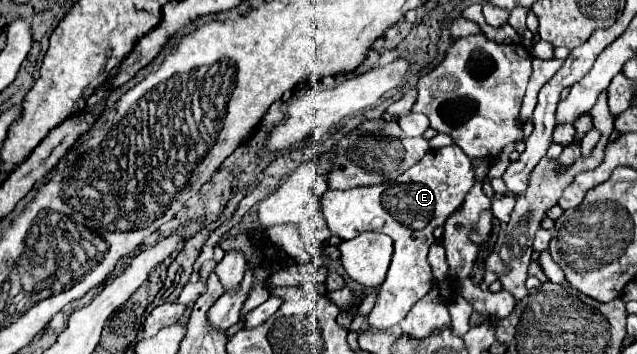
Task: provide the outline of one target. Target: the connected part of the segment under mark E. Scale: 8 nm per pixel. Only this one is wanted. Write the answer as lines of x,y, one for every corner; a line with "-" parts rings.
459,145
429,151
421,161
409,167
397,179
371,187
355,187
347,191
327,191
321,207
327,227
339,239
353,239
363,231
379,231
393,239
394,252
385,283
379,287
379,299
369,313
369,325
387,329
399,323
409,309
427,295
435,283
427,263
427,251
433,245
433,229
441,227
455,213
465,195
475,185
475,167

